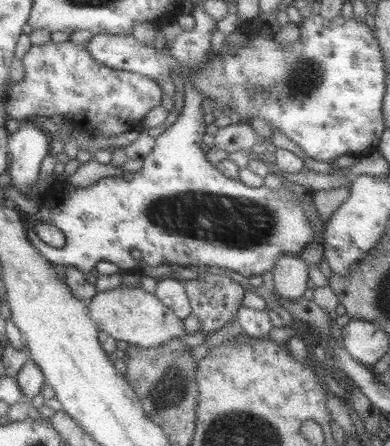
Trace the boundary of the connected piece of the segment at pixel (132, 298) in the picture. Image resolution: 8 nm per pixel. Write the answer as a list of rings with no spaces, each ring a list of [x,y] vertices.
[[[120,287],[115,290],[101,291],[91,303],[91,316],[99,324],[100,330],[109,333],[123,345],[138,345],[146,348],[164,346],[173,338],[185,338],[192,333],[187,332],[187,323],[177,312],[164,303],[155,293],[149,293],[143,287]]]

